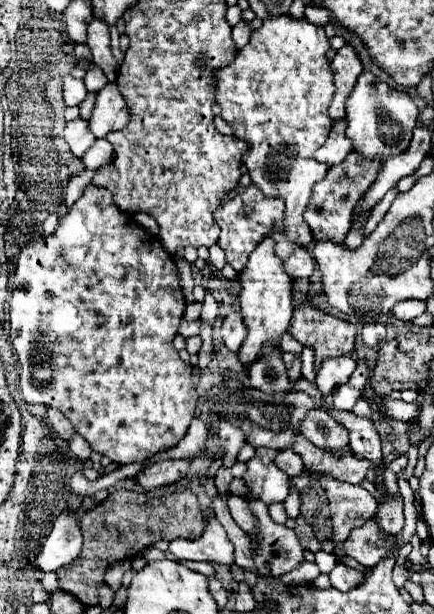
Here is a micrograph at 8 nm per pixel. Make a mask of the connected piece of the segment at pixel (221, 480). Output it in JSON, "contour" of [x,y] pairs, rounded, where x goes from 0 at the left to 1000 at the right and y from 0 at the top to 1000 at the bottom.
{"contour":[[[505,762],[500,775],[495,775],[495,792],[500,792],[505,811],[509,811],[518,821],[528,818],[528,808],[532,808],[532,801],[528,801],[528,788],[532,788],[532,782],[537,782],[532,765],[523,765],[523,762]]]}

